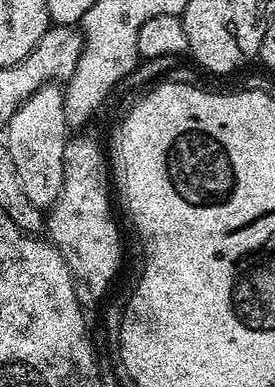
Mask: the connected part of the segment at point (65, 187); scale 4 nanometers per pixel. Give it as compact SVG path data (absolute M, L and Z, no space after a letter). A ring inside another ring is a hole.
M72 135L63 151L61 194L46 213L45 232L61 258L65 258L71 277L78 280L79 296L83 301L95 300L111 279L111 273L117 272L115 261L125 260L123 244L119 241L119 224L111 209L111 196L113 200L108 157L107 160L103 157L93 137Z

